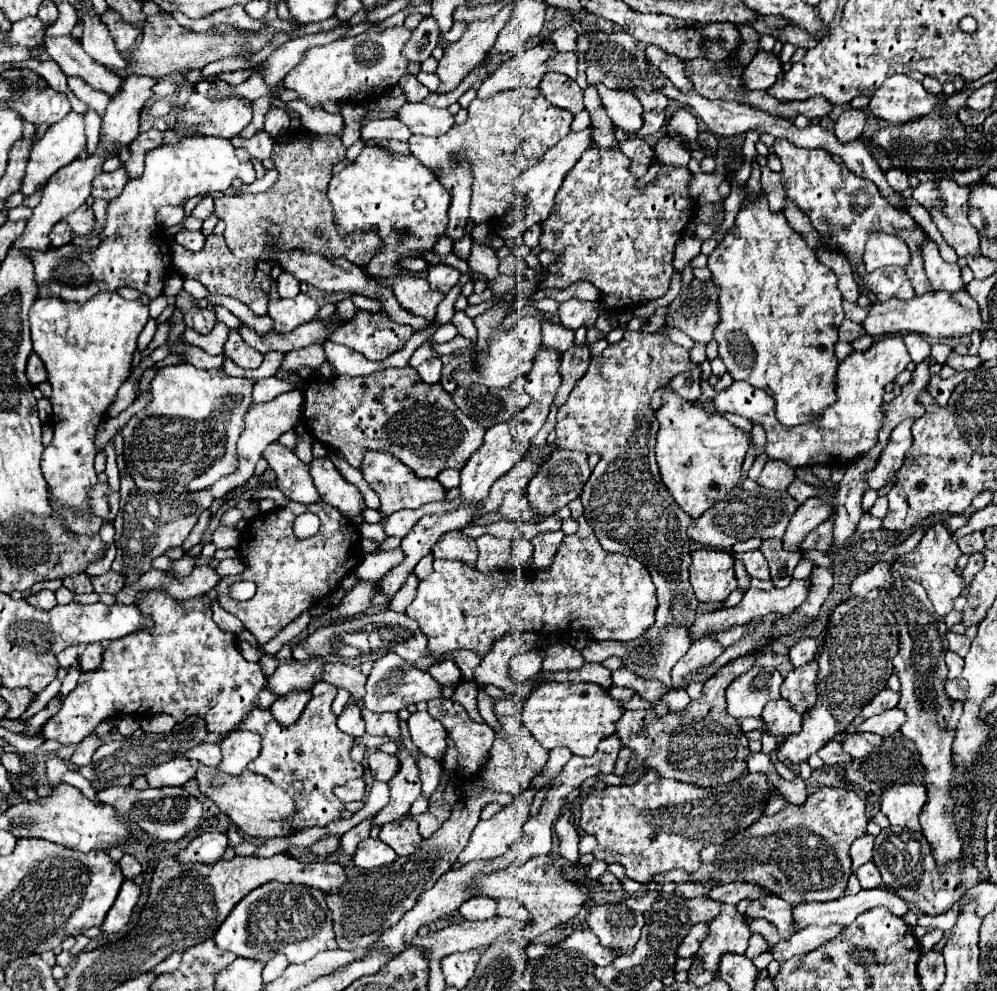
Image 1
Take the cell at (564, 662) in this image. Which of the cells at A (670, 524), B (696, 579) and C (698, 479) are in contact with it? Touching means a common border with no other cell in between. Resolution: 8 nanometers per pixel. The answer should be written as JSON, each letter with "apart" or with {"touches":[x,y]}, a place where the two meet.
{"A":{"touches":[582,656]},"B":"apart","C":"apart"}

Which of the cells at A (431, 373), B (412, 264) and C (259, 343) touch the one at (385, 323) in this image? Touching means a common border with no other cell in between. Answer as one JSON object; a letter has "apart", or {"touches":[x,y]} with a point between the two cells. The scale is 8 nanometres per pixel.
{"A":"apart","B":"apart","C":{"touches":[336,328]}}

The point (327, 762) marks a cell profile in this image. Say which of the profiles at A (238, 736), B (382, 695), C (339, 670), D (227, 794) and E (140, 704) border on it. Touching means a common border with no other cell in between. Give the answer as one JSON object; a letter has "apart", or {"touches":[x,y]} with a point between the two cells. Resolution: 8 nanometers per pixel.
{"A":{"touches":[261,743]},"B":"apart","C":{"touches":[330,683]},"D":{"touches":[269,780]},"E":{"touches":[250,713]}}

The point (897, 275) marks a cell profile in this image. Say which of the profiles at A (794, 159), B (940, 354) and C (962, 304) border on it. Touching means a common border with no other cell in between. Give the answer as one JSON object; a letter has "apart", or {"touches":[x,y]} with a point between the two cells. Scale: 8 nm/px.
{"A":{"touches":[863,276]},"B":"apart","C":{"touches":[898,298]}}

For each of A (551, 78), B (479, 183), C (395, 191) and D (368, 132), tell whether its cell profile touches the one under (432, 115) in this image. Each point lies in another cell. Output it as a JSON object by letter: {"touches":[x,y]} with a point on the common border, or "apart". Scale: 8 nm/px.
{"A":"apart","B":{"touches":[434,136]},"C":"apart","D":{"touches":[404,124]}}

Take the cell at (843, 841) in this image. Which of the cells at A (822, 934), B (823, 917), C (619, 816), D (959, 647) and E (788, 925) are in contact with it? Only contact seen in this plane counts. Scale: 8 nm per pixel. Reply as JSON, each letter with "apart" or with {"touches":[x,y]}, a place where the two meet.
{"A":"apart","B":{"touches":[819,901]},"C":{"touches":[723,842]},"D":"apart","E":{"touches":[783,899]}}

